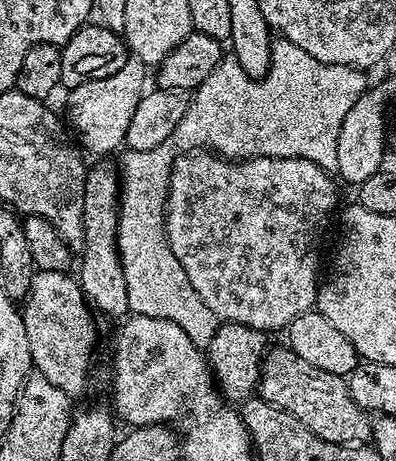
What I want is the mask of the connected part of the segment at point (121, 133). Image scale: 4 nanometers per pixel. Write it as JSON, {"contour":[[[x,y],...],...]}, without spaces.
{"contour":[[[130,54],[119,71],[100,80],[87,81],[72,87],[66,94],[66,123],[78,145],[93,154],[105,154],[124,145],[127,128],[138,108],[139,100],[146,93],[149,68],[139,56]]]}

